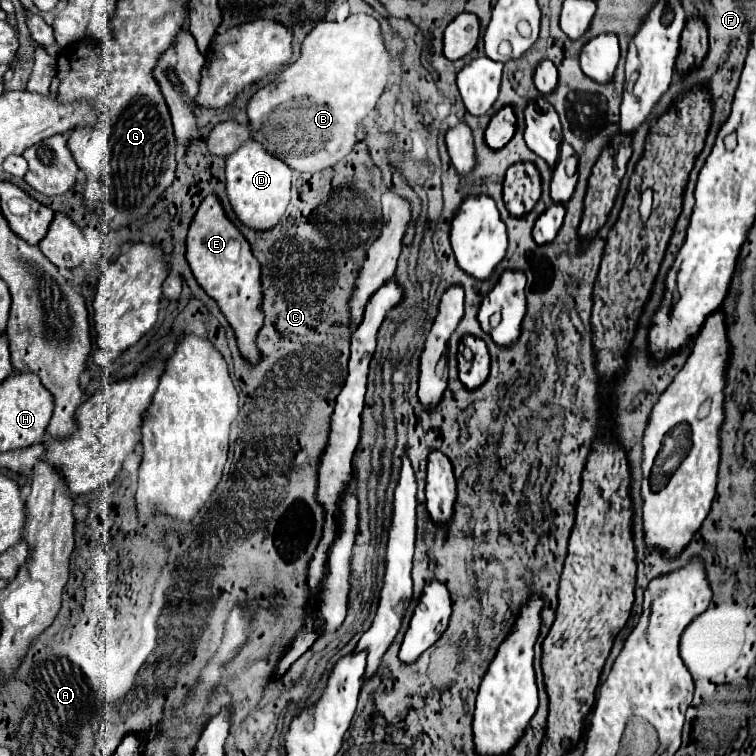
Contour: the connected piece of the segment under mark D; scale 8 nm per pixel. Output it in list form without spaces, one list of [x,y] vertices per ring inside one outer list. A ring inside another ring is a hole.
[[[246,142],[234,156],[226,158],[226,194],[236,218],[256,230],[266,232],[272,230],[280,220],[290,202],[290,182],[292,182],[290,166],[282,164],[276,156],[268,154],[258,142]]]

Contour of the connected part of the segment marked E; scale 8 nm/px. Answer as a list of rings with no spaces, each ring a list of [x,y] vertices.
[[[208,196],[200,204],[190,224],[186,238],[186,260],[194,272],[196,282],[212,300],[218,302],[228,324],[234,328],[240,354],[248,360],[248,364],[258,364],[258,360],[262,360],[262,352],[256,346],[256,336],[264,324],[260,262],[252,256],[250,244],[242,232],[226,218],[216,196]]]

